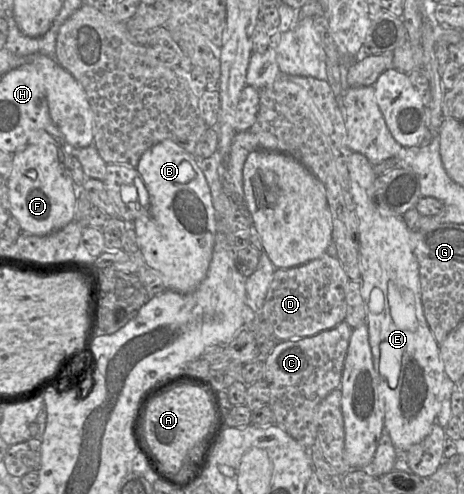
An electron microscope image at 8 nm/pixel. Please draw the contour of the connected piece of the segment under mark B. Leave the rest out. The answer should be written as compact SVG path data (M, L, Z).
M170 139L146 150L135 167L149 194L149 204L133 223L145 263L164 277L167 290L193 291L205 278L218 231L218 217L198 159Z

